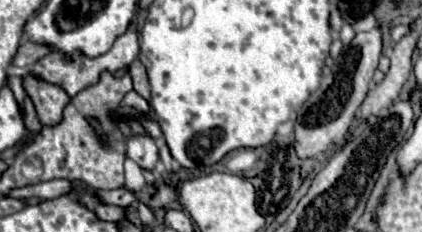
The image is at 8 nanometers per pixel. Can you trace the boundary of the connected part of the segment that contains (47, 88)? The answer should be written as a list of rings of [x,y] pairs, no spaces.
[[[31,74],[25,76],[23,86],[35,104],[41,124],[57,126],[63,120],[63,108],[69,104],[69,96],[59,86],[41,82]]]

